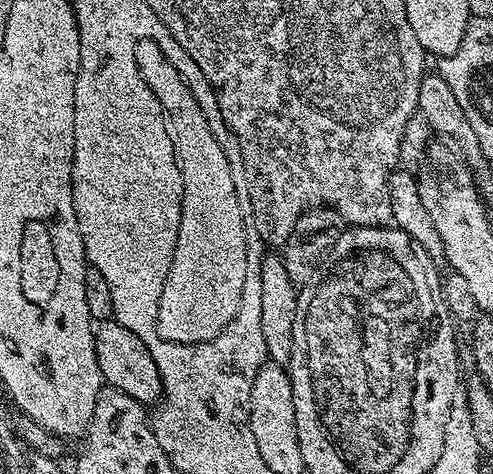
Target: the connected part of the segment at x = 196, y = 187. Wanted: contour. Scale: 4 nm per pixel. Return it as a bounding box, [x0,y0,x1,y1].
[135,43,247,343]

